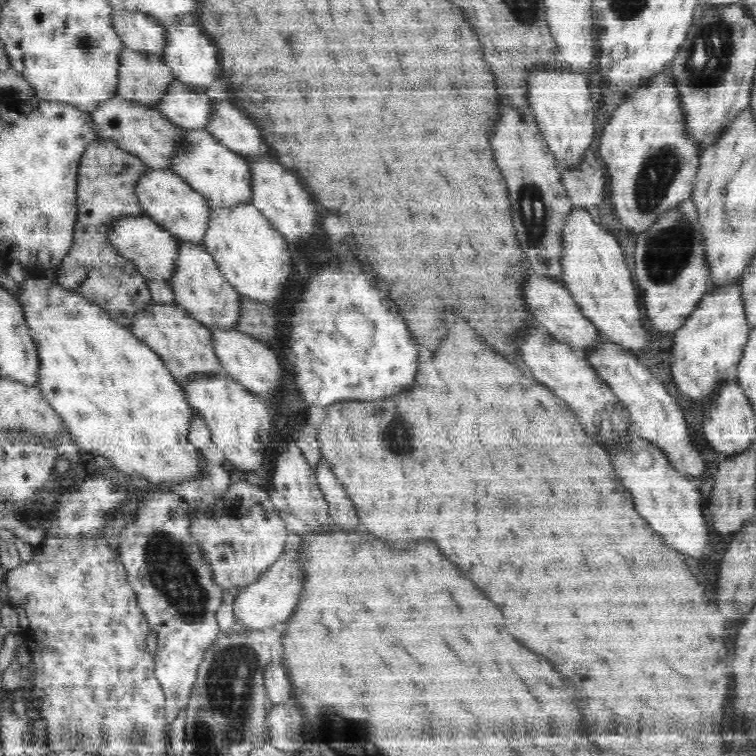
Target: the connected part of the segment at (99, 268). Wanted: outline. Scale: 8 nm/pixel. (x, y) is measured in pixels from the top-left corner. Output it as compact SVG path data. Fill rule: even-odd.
M114 139L91 142L79 166L76 218L70 251L56 269L62 289L98 305L114 322L130 329L137 318L155 304L148 279L132 260L120 255L111 243L115 226L123 218L146 216L138 198L138 184L152 169L136 154L126 151Z

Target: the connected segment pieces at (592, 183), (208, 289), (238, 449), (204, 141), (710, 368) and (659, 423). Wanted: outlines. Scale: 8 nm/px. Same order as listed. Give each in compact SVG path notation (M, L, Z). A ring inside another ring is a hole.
M598 146L586 151L585 159L579 169L572 174L564 172L564 185L567 188L570 200L574 206L582 209L598 206L606 200L611 185L609 171L606 163L596 154Z
M182 242L178 274L174 275L169 283L177 304L186 309L196 320L209 326L214 332L235 330L241 317L242 294L221 273L214 256L206 247Z
M196 377L183 387L186 390L190 405L197 415L202 416L212 433L211 442L225 454L238 470L258 472L270 448L272 419L269 402L238 384L232 377Z
M190 131L186 148L173 163L172 170L200 192L214 209L229 209L251 204L254 197L254 176L251 163L242 155L221 146L207 131Z
M740 277L710 285L673 333L671 373L681 394L702 402L722 382L734 378L750 331Z
M604 342L601 349L590 351L586 357L602 380L612 387L617 397L624 403L640 438L660 449L666 455L670 467L676 472L686 475L692 481L702 482L706 474L704 456L700 448L692 442L684 410L678 404L678 400L668 392L668 388L650 373L646 365L638 362L638 358L618 345Z

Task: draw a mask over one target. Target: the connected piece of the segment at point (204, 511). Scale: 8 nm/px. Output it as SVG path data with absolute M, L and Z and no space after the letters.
M210 465L209 475L200 479L199 481L188 481L187 483L171 485L171 489L179 494L186 504L188 505L188 510L190 516L192 517L215 517L213 516L213 510L215 506L224 500L224 497L228 494L230 486L232 486L232 480L230 479L230 474L221 465Z

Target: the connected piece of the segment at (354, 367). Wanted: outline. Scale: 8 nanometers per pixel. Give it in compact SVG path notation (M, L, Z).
M329 264L324 271L310 278L306 294L296 308L289 340L295 362L295 382L301 396L308 404L334 404L346 400L374 402L400 394L400 390L410 390L416 384L418 374L418 348L412 342L408 326L400 318L394 304L384 304L384 296L372 286L370 276L362 272L358 264Z

